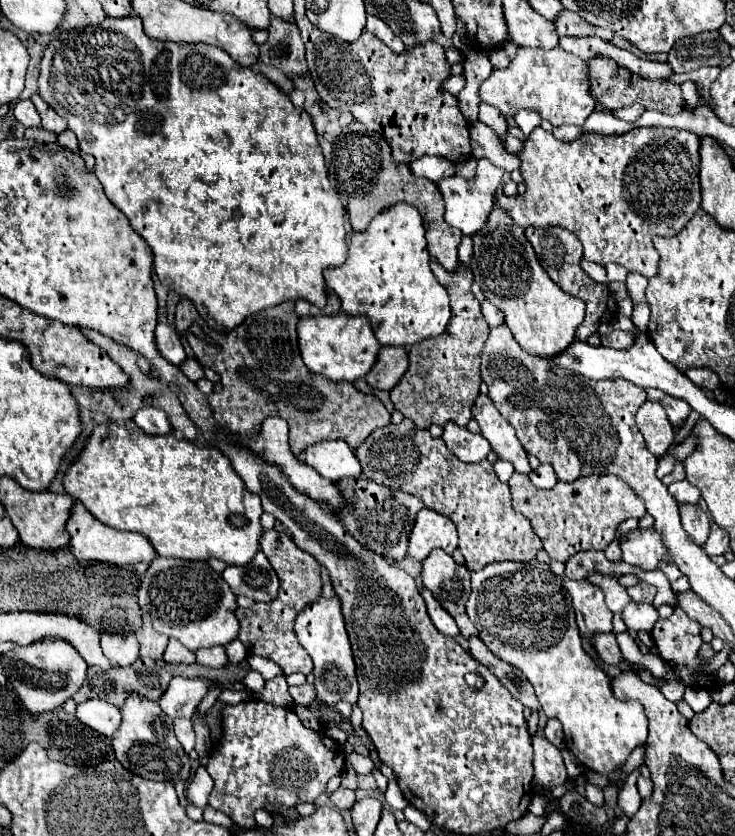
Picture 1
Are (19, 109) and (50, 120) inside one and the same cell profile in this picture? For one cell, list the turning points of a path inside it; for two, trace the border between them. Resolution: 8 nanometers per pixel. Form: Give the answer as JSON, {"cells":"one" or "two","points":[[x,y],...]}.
{"cells":"two","points":[[31,99],[34,103],[34,106],[36,107],[36,110],[38,111],[38,114],[40,115],[41,127]]}

